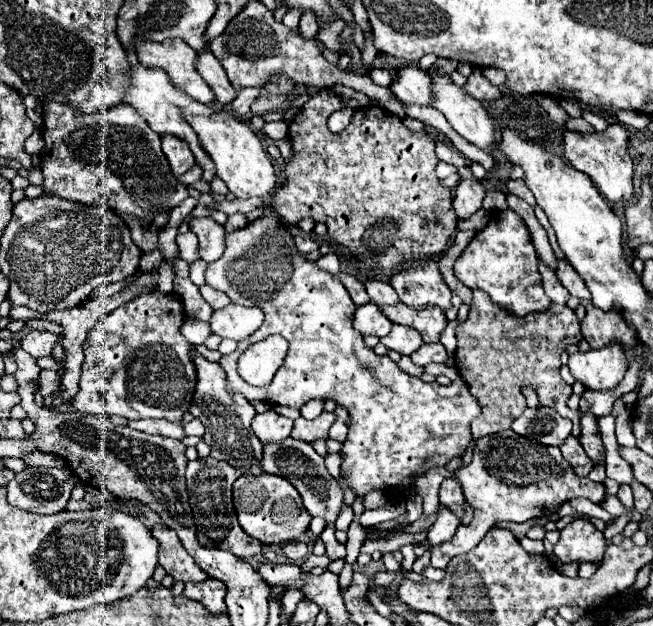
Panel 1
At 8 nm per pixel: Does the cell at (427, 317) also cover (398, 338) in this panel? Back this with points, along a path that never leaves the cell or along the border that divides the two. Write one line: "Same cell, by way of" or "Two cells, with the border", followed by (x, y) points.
Two cells, with the border (393, 324), (401, 324), (415, 328), (420, 333), (421, 339), (425, 343)

